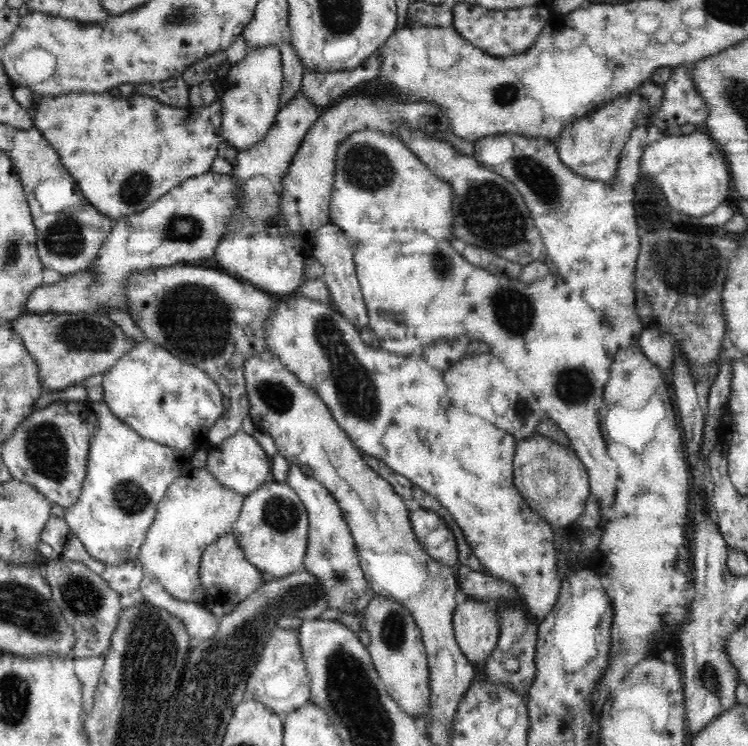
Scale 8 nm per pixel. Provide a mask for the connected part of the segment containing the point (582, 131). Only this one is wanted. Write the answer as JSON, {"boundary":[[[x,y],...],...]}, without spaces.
{"boundary":[[[638,89],[612,98],[608,104],[600,106],[592,113],[584,113],[584,118],[569,122],[557,137],[555,143],[560,161],[572,172],[591,180],[600,180],[615,187],[616,170],[620,163],[622,149],[636,125],[645,123],[650,105]]]}

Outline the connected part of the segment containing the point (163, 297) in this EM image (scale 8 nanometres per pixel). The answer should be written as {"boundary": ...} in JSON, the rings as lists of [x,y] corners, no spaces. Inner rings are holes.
{"boundary":[[[187,263],[132,273],[126,287],[127,312],[143,332],[144,340],[155,342],[164,347],[164,350],[178,356],[180,360],[204,370],[222,391],[222,395],[230,401],[230,408],[217,420],[217,424],[208,434],[208,446],[215,447],[236,432],[242,431],[243,418],[250,415],[244,364],[253,354],[260,354],[267,349],[266,324],[272,312],[276,310],[277,298],[219,268]]]}

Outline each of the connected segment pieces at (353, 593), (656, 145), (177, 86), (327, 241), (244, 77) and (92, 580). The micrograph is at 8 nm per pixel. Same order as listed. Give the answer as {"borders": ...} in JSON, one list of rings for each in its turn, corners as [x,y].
{"borders":[[[[294,463],[289,464],[285,483],[296,491],[308,513],[309,535],[303,562],[305,570],[310,571],[320,581],[320,586],[328,599],[328,608],[338,608],[343,613],[360,615],[369,605],[368,601],[371,601],[375,592],[368,584],[360,566],[355,542],[340,506],[322,483],[313,476],[306,475],[300,466]]],[[[701,128],[680,136],[654,136],[642,154],[640,169],[664,193],[669,208],[700,218],[728,200],[730,171],[726,157]]],[[[181,76],[170,78],[164,82],[154,82],[150,84],[120,84],[107,92],[118,98],[132,98],[134,94],[147,94],[157,97],[166,106],[180,107],[186,109],[190,106],[188,102],[188,86]]],[[[327,222],[315,232],[312,247],[309,250],[325,268],[323,279],[329,288],[334,308],[348,319],[356,328],[369,327],[367,306],[357,277],[356,263],[354,262],[353,246],[347,234],[332,222]]],[[[278,45],[254,48],[252,52],[247,52],[240,64],[231,66],[221,87],[221,137],[224,142],[242,152],[250,150],[266,138],[281,109],[283,80],[282,57]]],[[[64,556],[45,560],[41,574],[51,588],[51,599],[57,604],[64,620],[74,629],[76,645],[72,647],[74,658],[104,655],[116,632],[122,607],[120,595],[98,574],[82,562]]]]}

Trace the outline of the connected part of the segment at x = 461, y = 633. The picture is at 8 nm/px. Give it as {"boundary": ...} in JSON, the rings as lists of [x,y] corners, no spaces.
{"boundary":[[[457,598],[453,629],[462,654],[472,663],[485,661],[500,638],[499,616],[491,603]]]}

